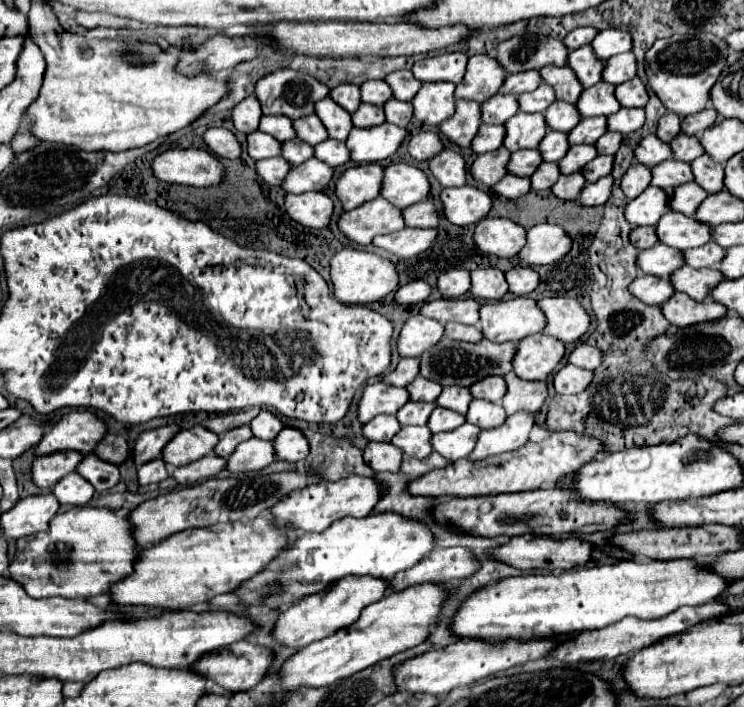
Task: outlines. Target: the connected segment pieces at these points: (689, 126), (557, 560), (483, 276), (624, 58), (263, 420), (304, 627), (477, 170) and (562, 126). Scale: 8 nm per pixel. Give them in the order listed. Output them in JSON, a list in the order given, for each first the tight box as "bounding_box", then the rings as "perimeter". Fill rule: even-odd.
[{"bounding_box":[682,105,716,135],"perimeter":[[[708,105],[704,111],[696,113],[696,115],[688,115],[682,119],[682,133],[686,135],[702,135],[708,127],[712,127],[712,123],[716,123],[716,109],[712,105]]]},{"bounding_box":[490,535,592,569],"perimeter":[[[520,535],[512,537],[510,543],[500,545],[494,553],[490,553],[492,559],[502,561],[506,565],[512,565],[516,569],[574,569],[584,567],[588,563],[588,557],[592,555],[592,545],[580,537],[568,535],[568,537],[548,537],[548,535]]]},{"bounding_box":[470,269,508,301],"perimeter":[[[474,269],[470,271],[470,293],[476,299],[500,301],[508,295],[508,283],[500,269]]]},{"bounding_box":[602,51,636,85],"perimeter":[[[628,51],[628,53],[620,53],[604,63],[602,81],[610,83],[610,85],[620,85],[620,83],[632,79],[634,75],[636,75],[636,59],[634,59],[632,51]]]},{"bounding_box":[250,409,284,441],"perimeter":[[[262,409],[262,411],[256,415],[256,419],[252,419],[252,423],[250,423],[250,429],[252,429],[254,437],[256,437],[256,439],[264,439],[264,441],[276,439],[276,435],[278,435],[278,431],[280,431],[282,427],[284,427],[284,425],[278,421],[278,417],[272,415],[272,413],[266,411],[266,409]]]},{"bounding_box":[272,577,388,649],"perimeter":[[[344,577],[340,581],[336,581],[332,587],[324,589],[322,593],[316,595],[308,595],[304,599],[300,599],[296,605],[288,607],[286,611],[282,611],[274,623],[274,631],[272,637],[290,649],[302,649],[314,641],[320,641],[332,633],[336,633],[342,627],[348,627],[350,623],[354,623],[360,617],[360,611],[368,605],[368,603],[376,603],[384,597],[384,591],[388,589],[386,581],[380,579],[372,579],[372,577]]]},{"bounding_box":[470,147,510,187],"perimeter":[[[500,147],[492,153],[478,155],[470,165],[470,173],[478,183],[486,187],[494,187],[494,183],[498,183],[508,173],[506,171],[508,159],[510,159],[510,151],[506,147]]]},{"bounding_box":[544,101,580,133],"perimeter":[[[554,101],[544,111],[544,119],[546,119],[546,125],[552,131],[570,133],[576,127],[576,123],[580,121],[580,115],[576,111],[576,105],[568,105],[568,103],[562,103],[562,101]]]}]

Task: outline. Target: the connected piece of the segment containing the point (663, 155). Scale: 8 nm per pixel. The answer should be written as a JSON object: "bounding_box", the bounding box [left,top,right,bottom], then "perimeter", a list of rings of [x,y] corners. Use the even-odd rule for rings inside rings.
{"bounding_box":[634,135,672,167],"perimeter":[[[646,135],[634,149],[636,163],[642,163],[646,167],[654,167],[666,159],[672,159],[672,149],[656,139],[656,135]]]}

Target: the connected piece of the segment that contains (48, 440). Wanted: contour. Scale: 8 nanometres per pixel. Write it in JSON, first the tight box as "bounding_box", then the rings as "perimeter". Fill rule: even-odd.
{"bounding_box":[34,411,106,455],"perimeter":[[[72,411],[64,415],[46,433],[34,449],[34,455],[50,455],[56,451],[78,451],[88,455],[96,443],[106,435],[106,425],[88,411]]]}

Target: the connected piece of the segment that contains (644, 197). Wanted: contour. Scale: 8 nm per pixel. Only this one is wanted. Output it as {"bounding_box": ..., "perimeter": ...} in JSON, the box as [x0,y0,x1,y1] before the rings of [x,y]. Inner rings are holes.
{"bounding_box":[624,187,668,225],"perimeter":[[[648,187],[642,195],[628,201],[624,217],[630,225],[656,225],[664,213],[668,213],[668,197],[660,187]]]}

